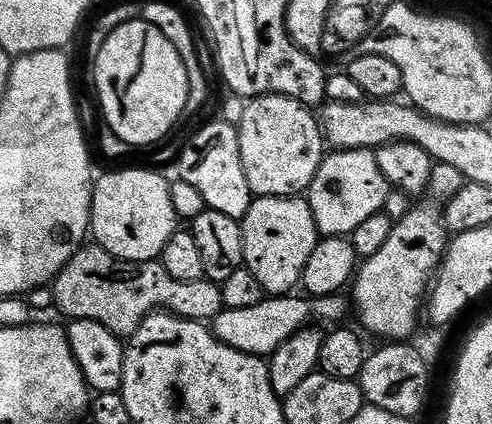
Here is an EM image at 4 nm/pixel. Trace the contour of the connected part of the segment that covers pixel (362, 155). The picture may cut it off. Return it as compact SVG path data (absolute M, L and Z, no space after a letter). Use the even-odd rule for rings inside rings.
M337 148L329 151L320 160L318 170L306 190L306 199L310 206L310 214L314 214L314 226L320 236L348 236L356 226L366 218L381 211L390 189L388 180L378 170L376 153L371 148Z

